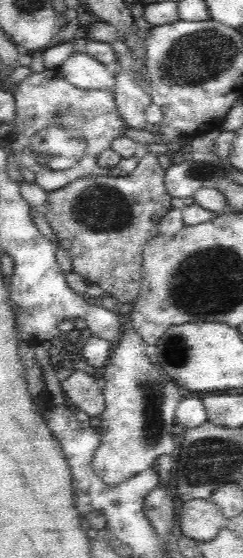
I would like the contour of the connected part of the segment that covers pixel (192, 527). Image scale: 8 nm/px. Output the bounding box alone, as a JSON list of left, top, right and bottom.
[177,500,226,541]

